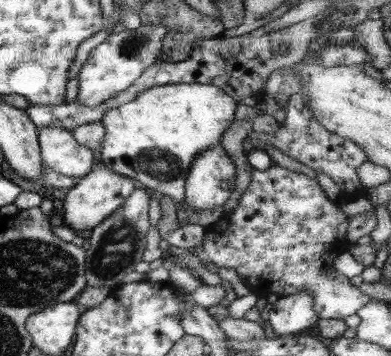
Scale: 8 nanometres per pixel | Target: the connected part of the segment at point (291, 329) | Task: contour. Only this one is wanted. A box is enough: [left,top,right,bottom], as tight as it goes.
[267,290,319,337]

